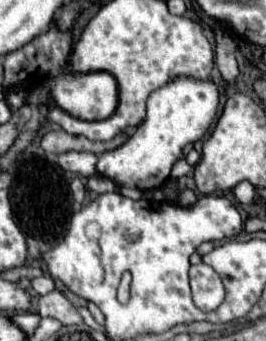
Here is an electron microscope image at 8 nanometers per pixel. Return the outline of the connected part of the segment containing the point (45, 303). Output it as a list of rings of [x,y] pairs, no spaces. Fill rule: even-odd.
[[[51,290],[49,294],[43,294],[39,298],[37,310],[41,316],[57,318],[61,324],[81,324],[83,322],[79,310],[59,290]]]

